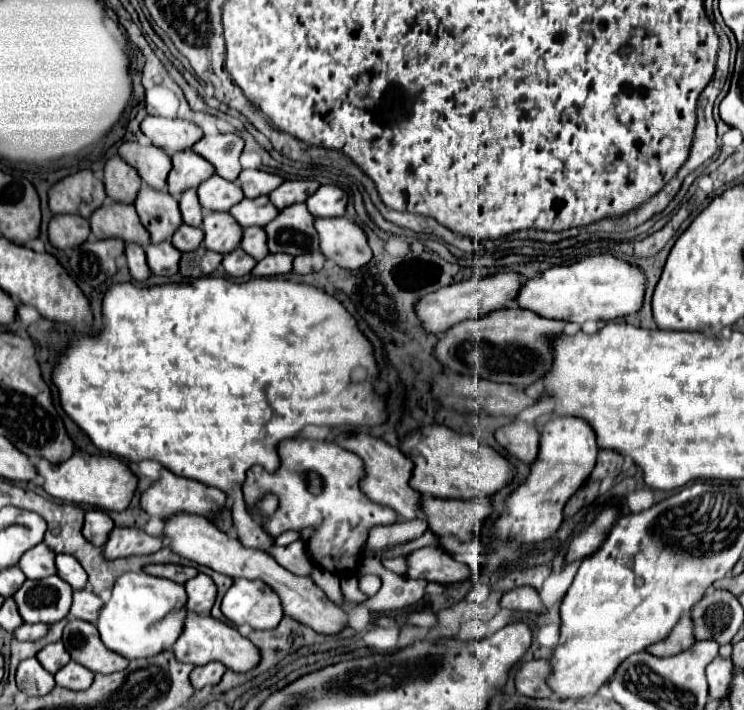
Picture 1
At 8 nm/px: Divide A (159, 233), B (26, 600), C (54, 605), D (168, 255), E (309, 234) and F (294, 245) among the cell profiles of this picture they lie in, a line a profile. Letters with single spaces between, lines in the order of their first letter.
A
B C
D
E F

